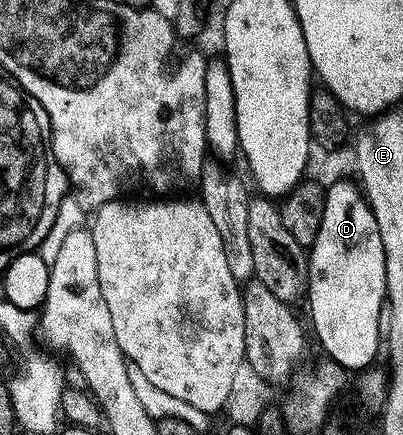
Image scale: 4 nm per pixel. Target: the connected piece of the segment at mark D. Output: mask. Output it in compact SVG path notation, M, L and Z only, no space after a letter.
M348 179L340 180L327 188L323 218L317 231L312 248L308 249L309 283L307 301L309 300L309 320L313 323L313 332L326 352L328 359L338 369L367 369L374 363L377 347L383 344L383 313L387 308L385 283L387 266L383 254L383 238L379 238L379 226L375 214L369 209L362 189Z

